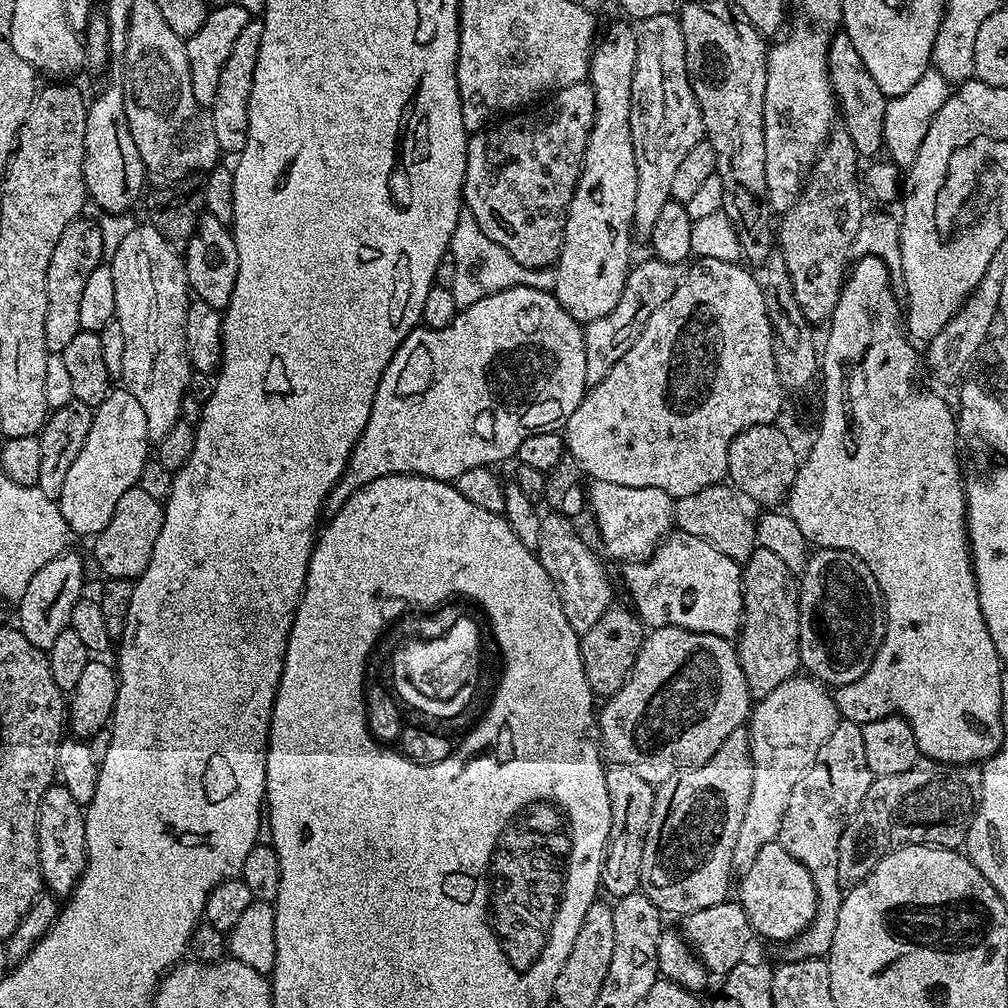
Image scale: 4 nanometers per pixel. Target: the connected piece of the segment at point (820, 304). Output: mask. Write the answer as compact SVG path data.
M842 130L829 132L828 139L820 149L816 163L812 165L804 187L800 190L799 200L794 206L790 206L788 212L783 213L781 220L784 221L778 224L778 250L784 255L786 270L790 270L790 282L794 282L794 298L798 298L802 314L806 314L808 323L813 326L819 326L820 323L823 325L832 319L832 312L836 309L840 292L844 288L846 269L850 264L848 255L853 255L856 235L866 215L866 192L862 187L860 163L862 164L862 157L856 151L854 142L850 142L850 134Z

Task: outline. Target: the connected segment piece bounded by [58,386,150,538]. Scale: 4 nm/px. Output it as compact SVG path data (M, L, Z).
M113 387L101 404L95 405L90 422L90 434L86 434L86 446L82 446L78 458L74 458L74 466L66 473L66 482L62 486L62 494L58 498L62 518L66 518L69 529L80 536L95 538L99 532L106 530L106 522L114 518L114 506L118 506L118 498L126 494L126 490L137 487L142 466L150 459L150 441L146 430L146 414L142 410L142 402L134 398L127 388Z

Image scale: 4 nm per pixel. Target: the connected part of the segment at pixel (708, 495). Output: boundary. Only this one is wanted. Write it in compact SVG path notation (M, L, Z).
M721 482L706 486L694 494L679 497L674 504L674 524L679 531L689 532L710 542L715 548L722 550L722 554L726 554L730 559L737 562L747 562L758 547L756 543L757 517L754 512L752 516L752 511L754 511L753 505L739 488L731 483Z

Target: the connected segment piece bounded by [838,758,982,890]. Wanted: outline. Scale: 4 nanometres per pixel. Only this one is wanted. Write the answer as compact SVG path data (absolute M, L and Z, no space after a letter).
M924 758L902 774L875 777L862 806L838 838L840 887L847 890L861 884L882 858L908 844L959 849L976 817L981 790L982 771L976 764L943 764Z

